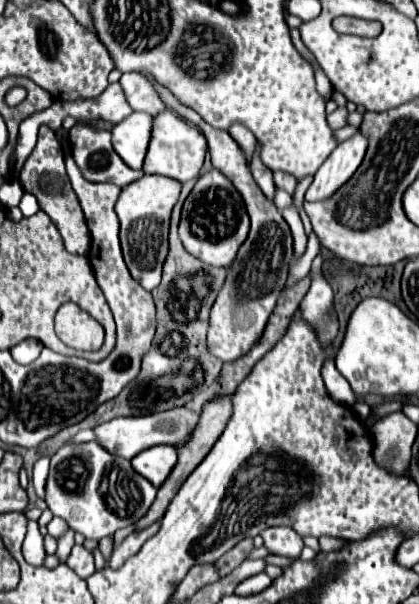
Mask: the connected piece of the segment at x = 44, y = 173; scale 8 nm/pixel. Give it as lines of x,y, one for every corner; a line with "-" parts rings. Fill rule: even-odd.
49,126
39,128
39,140
33,150
33,154
27,158
21,174
19,174
21,186
33,194
41,206
41,210
51,218
51,222
57,226
65,250
71,254
87,254
91,238
89,238
89,228
85,226
85,216
81,214
81,206
77,196
71,190
67,172
65,172
65,160
63,160
63,150
55,138
55,132

